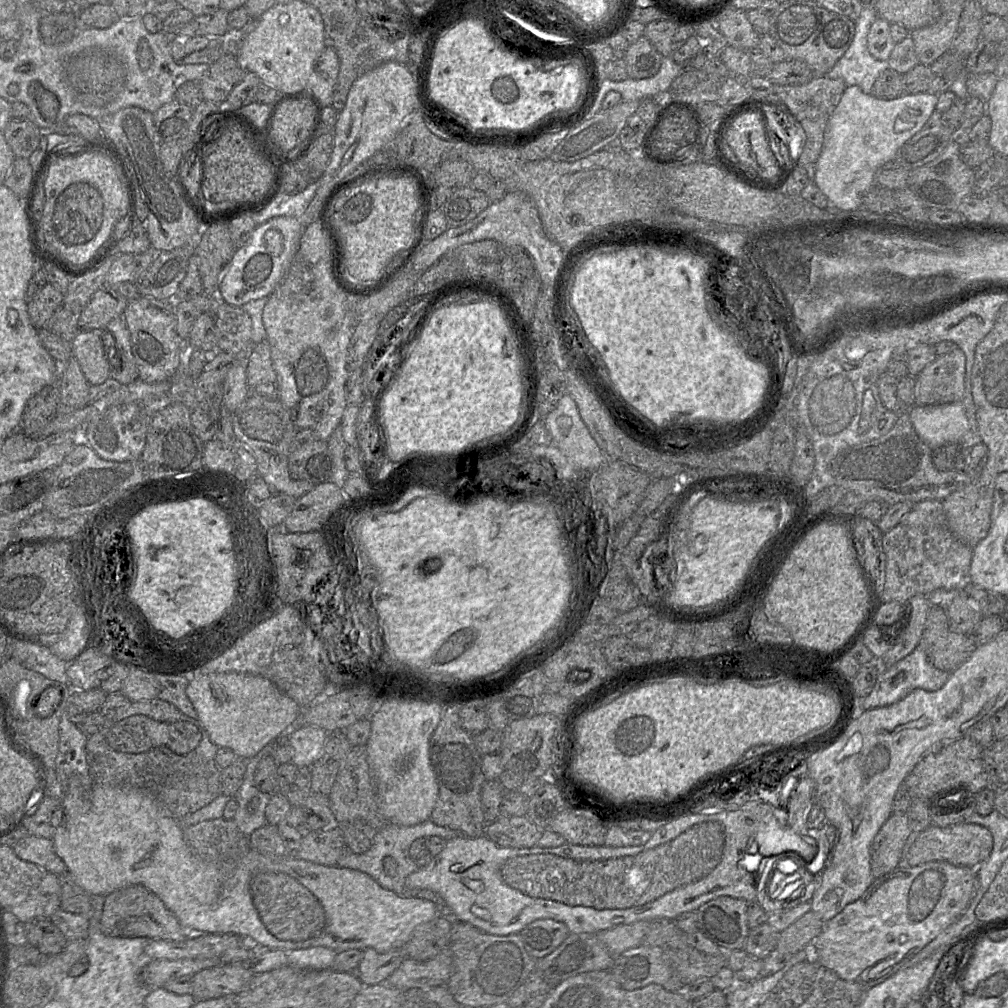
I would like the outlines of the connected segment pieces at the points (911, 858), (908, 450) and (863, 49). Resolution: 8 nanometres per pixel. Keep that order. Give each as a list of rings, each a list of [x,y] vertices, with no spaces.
[[[962,822],[946,827],[931,825],[920,832],[908,853],[908,865],[915,867],[932,861],[945,861],[953,865],[976,868],[993,849],[990,830],[976,823]]]
[[[908,410],[899,414],[897,422],[887,434],[870,442],[857,444],[839,451],[831,460],[831,475],[835,478],[835,485],[856,493],[865,501],[880,501],[888,505],[902,501],[918,503],[928,499],[943,501],[951,493],[969,485],[973,478],[955,469],[938,470],[932,461],[932,451],[916,433]]]
[[[865,3],[855,20],[855,35],[850,47],[825,75],[842,79],[847,86],[859,86],[865,93],[871,94],[878,76],[891,68],[889,60],[874,58],[868,49],[868,34],[877,17],[872,3]]]

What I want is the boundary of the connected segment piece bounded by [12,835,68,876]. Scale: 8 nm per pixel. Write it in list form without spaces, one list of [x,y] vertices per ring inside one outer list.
[[[29,835],[19,840],[12,849],[20,859],[50,873],[59,876],[68,873],[64,861],[54,851],[52,839]]]

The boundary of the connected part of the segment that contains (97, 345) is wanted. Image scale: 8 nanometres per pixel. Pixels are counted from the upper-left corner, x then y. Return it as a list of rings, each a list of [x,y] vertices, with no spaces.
[[[105,330],[79,331],[74,341],[71,343],[72,357],[74,357],[79,363],[82,373],[90,385],[100,385],[110,377],[111,355],[109,352],[109,346],[111,346],[111,344],[109,343],[109,338],[113,343],[113,338],[109,336],[108,332],[105,332]]]

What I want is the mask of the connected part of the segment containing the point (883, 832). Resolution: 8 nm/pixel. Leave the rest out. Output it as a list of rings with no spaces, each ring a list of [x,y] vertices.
[[[892,814],[883,824],[870,847],[870,866],[874,879],[899,866],[902,850],[910,834],[906,814]]]

